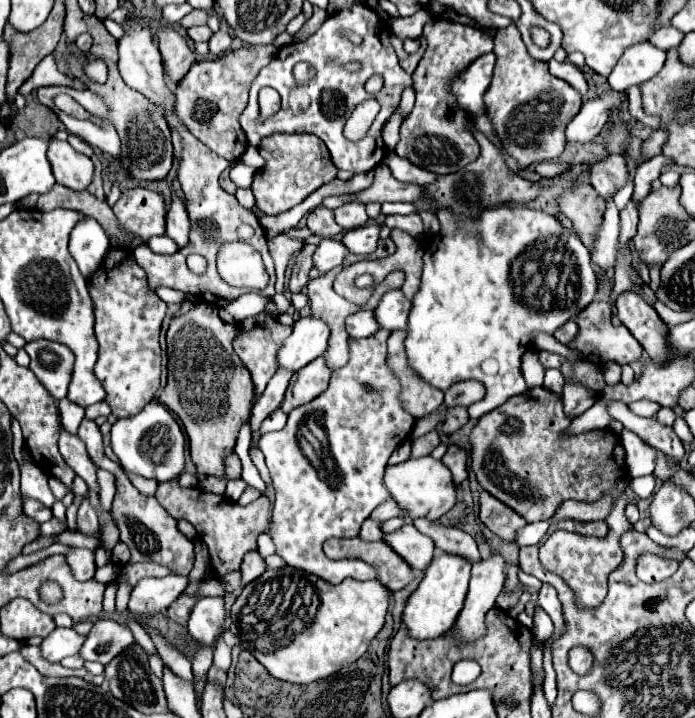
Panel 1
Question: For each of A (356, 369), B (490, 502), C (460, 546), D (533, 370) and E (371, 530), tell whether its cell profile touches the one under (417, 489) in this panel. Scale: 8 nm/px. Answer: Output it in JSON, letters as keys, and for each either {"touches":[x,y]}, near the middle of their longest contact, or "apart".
{"A":{"touches":[385,484]},"B":"apart","C":{"touches":[424,517]},"D":"apart","E":"apart"}

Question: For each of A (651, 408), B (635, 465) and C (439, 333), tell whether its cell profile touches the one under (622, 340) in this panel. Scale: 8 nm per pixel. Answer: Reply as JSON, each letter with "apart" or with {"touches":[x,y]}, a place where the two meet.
{"A":"apart","B":"apart","C":{"touches":[585,307]}}

